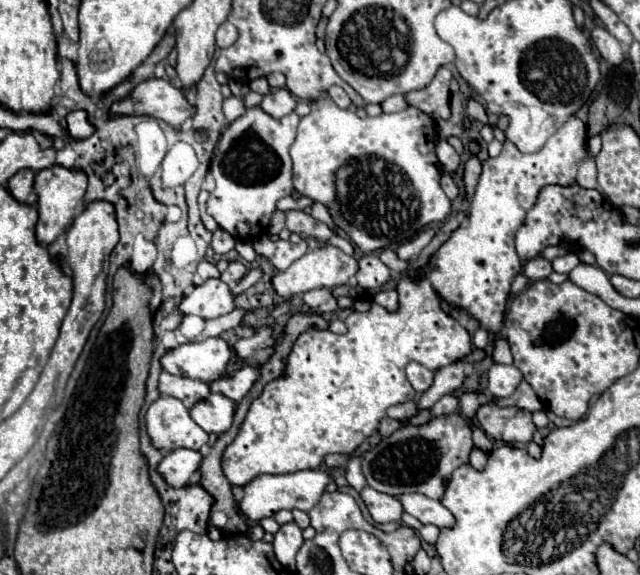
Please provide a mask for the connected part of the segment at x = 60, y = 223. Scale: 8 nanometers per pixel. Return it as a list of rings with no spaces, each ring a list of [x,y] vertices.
[[[50,166],[36,174],[34,188],[38,192],[38,224],[36,224],[36,238],[40,244],[52,244],[58,234],[82,212],[82,196],[86,194],[88,176],[80,168],[64,168],[64,166]]]

